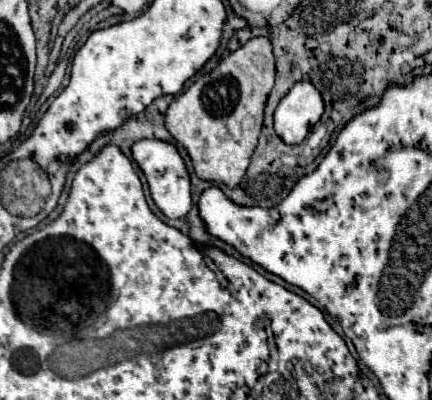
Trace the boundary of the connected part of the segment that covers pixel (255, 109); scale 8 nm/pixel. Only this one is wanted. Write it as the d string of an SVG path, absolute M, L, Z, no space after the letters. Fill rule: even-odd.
M254 37L174 97L166 111L166 127L188 151L200 179L228 187L236 187L242 181L258 143L264 105L274 85L274 75L276 67L270 41L266 37Z

